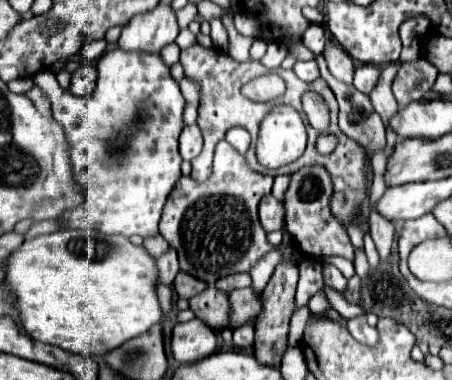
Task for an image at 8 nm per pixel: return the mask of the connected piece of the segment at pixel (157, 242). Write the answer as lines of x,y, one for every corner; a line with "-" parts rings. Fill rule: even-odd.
155,234
155,236
145,238
145,240
143,240
143,246
145,246
149,252
153,252
155,258
159,258
159,256
169,248
167,242
165,242
165,238
161,238
161,234

